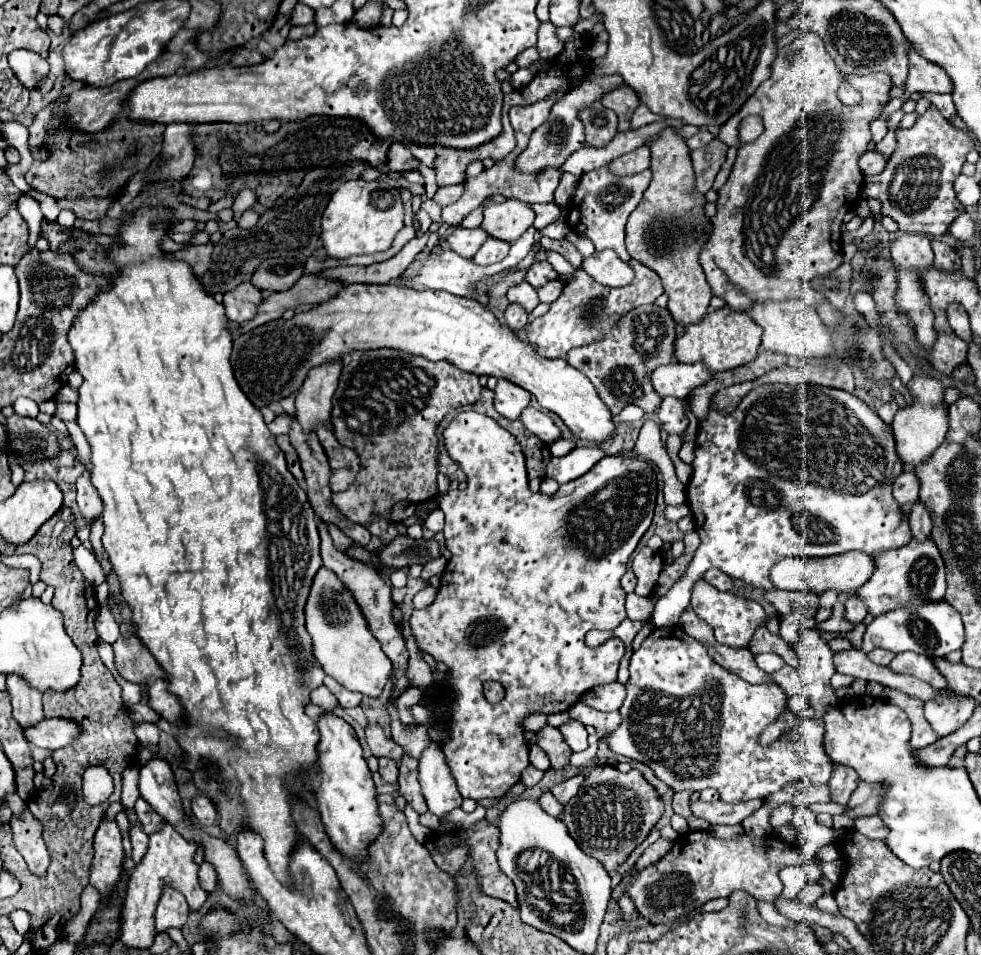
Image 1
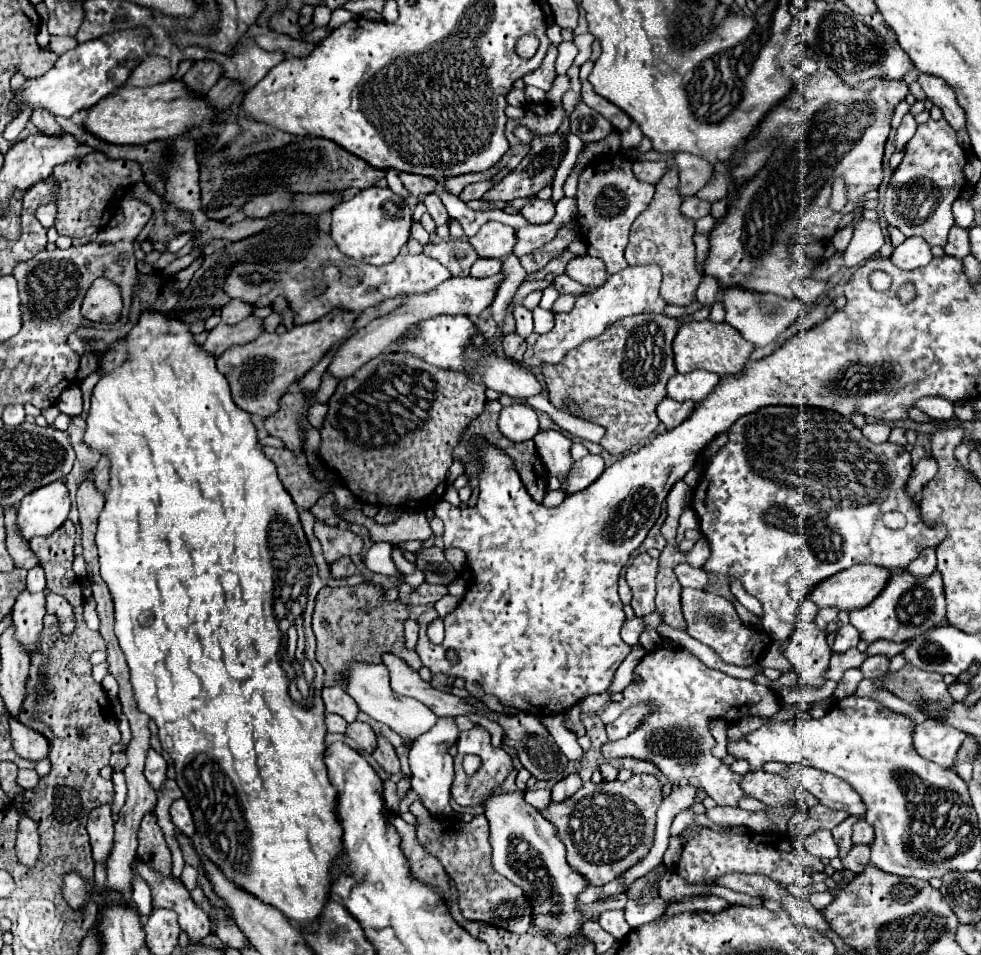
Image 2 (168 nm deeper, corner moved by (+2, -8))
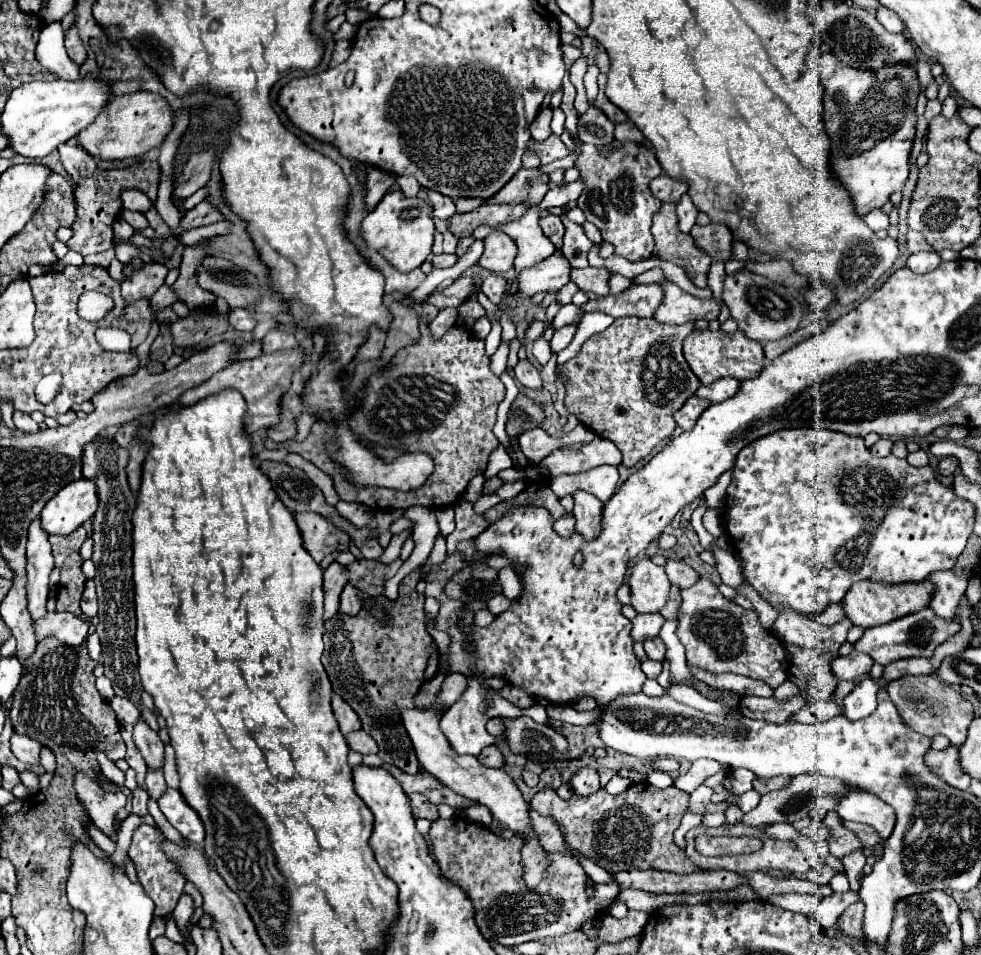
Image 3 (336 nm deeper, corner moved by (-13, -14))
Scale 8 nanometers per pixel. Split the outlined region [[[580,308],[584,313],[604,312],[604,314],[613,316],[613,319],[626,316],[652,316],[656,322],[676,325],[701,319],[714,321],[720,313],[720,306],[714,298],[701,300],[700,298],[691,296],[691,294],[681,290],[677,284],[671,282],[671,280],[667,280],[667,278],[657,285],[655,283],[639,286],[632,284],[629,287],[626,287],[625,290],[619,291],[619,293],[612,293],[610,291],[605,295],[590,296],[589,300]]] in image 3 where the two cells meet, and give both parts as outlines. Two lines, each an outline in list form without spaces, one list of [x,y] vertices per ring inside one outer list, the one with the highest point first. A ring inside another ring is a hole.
[[[667,278],[657,285],[661,299],[651,315],[656,322],[678,325],[701,319],[714,321],[719,316],[720,306],[714,298],[701,300],[691,296]]]
[[[632,284],[619,293],[610,291],[605,295],[590,296],[580,308],[584,313],[604,312],[613,316],[613,319],[626,316],[650,317],[656,310],[656,305],[660,303],[660,299],[659,285]]]

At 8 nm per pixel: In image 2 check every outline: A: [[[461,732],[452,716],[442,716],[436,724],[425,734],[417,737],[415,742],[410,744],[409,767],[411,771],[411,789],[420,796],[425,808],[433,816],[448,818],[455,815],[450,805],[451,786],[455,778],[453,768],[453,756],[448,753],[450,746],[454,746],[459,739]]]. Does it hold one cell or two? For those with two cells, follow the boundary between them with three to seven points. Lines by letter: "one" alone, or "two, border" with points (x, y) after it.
A: one

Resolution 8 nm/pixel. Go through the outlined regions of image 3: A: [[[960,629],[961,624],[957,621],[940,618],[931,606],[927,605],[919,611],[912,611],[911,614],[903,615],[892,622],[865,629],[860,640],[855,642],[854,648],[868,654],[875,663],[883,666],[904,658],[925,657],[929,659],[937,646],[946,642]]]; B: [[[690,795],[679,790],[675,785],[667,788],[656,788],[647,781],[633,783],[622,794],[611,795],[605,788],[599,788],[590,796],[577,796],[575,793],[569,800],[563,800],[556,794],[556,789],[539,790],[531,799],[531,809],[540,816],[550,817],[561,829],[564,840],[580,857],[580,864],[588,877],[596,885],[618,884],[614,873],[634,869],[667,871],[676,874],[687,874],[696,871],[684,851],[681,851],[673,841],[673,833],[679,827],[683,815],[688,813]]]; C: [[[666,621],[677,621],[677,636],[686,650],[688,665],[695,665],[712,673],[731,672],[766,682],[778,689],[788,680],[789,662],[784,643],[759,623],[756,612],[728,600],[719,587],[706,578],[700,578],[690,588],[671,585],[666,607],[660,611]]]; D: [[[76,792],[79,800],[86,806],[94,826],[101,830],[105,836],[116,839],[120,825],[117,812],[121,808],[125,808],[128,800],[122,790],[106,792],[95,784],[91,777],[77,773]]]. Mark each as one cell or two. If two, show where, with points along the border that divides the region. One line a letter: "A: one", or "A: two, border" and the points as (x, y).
A: one
B: two, border (575, 852), (577, 850), (613, 874)
C: two, border (681, 588), (681, 603), (678, 608), (677, 620)
D: one

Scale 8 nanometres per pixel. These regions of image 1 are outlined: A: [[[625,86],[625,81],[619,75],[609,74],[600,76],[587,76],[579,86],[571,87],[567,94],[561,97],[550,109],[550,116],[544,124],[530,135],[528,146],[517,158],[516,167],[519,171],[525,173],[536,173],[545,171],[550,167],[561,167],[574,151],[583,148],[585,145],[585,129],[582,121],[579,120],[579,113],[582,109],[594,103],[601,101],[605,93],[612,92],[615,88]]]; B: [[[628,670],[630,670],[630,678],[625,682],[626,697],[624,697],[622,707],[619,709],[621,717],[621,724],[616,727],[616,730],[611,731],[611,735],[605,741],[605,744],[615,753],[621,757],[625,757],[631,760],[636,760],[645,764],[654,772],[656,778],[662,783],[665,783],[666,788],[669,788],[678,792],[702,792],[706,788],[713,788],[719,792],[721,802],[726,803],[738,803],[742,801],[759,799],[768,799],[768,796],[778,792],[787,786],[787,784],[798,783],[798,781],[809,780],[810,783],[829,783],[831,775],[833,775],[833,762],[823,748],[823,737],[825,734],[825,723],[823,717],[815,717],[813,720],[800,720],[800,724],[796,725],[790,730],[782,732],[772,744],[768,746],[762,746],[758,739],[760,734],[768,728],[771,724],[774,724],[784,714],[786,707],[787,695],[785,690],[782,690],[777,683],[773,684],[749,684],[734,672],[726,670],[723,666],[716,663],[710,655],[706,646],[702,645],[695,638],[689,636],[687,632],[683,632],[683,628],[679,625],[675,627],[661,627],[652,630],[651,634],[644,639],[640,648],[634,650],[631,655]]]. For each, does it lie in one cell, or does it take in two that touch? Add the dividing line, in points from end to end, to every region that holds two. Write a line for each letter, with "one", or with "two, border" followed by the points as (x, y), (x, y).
A: one
B: one

